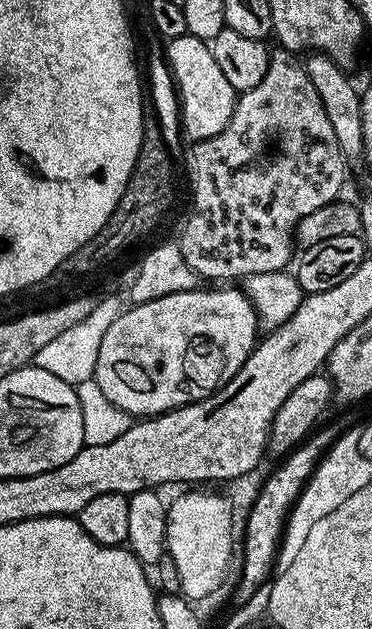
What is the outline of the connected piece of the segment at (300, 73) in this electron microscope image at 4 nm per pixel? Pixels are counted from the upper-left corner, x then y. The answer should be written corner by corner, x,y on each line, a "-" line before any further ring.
272,49
269,68
265,72
265,77
261,79
261,84
257,84
257,88
242,91
236,97
233,116
229,116
229,124
225,124
225,128
217,132
217,136
190,143
185,165
187,164
187,174
191,177
191,215
188,216
179,238
177,237
177,245
181,256
185,256
185,264
189,264
189,268
193,268
193,272
199,275
200,279
239,278
239,280
246,280
249,276
261,272
287,270
290,262
292,265
293,255
297,250
295,227
298,222
305,219
309,213
316,211
317,208
336,201
342,195
339,193
343,190
343,181
347,178
349,163
343,157
342,148
337,144
337,136
333,136
333,127
329,125
329,116
325,116
325,108
321,104
321,96
317,96
317,88
313,88
306,69
300,63
298,66
295,58
296,55
290,50

